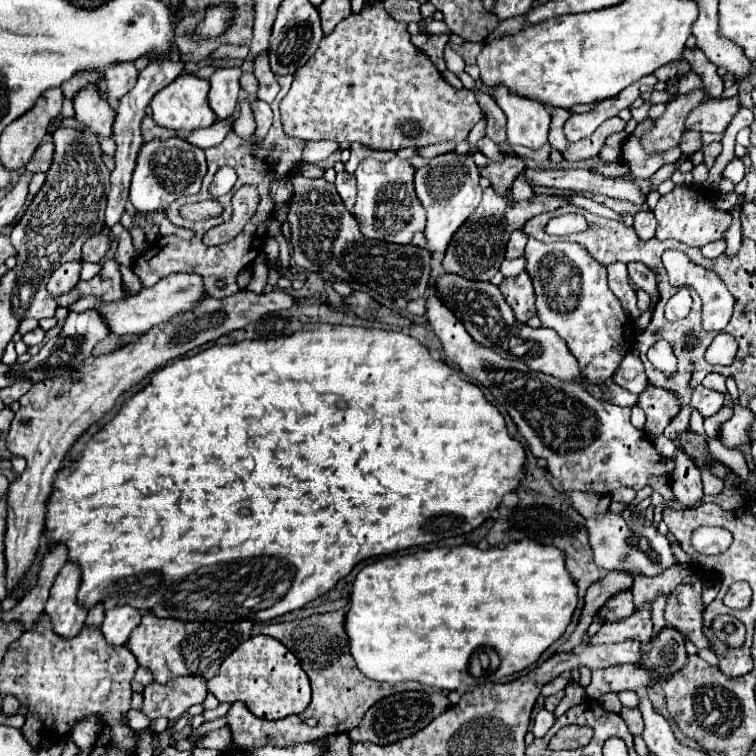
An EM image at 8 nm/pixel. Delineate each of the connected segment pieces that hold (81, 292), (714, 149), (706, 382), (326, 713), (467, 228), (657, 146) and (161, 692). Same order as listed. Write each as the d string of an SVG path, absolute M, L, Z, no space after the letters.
M114 258L104 260L102 270L100 270L98 276L94 276L88 282L80 280L72 292L56 298L56 302L60 306L70 306L72 302L76 302L76 296L90 296L90 294L98 296L102 302L114 302L114 300L126 298L126 294L122 292L120 264Z
M712 142L712 144L704 146L704 148L702 148L704 164L706 164L708 168L712 168L712 164L716 162L716 158L718 158L718 154L720 154L720 152L722 152L722 144L720 144L720 142Z
M716 372L708 374L702 381L702 385L710 390L727 393L726 378Z
M342 608L336 612L318 614L318 616L310 616L310 618L302 618L302 620L294 620L294 622L264 624L260 628L262 634L278 638L282 644L286 644L288 650L294 652L296 658L300 660L302 670L308 674L310 686L312 686L312 702L300 714L300 718L306 720L306 718L314 716L318 720L318 724L314 728L316 738L352 730L354 726L360 724L366 710L384 696L404 692L404 690L424 690L424 686L418 682L380 684L380 682L366 678L358 670L358 666L350 654L350 644L348 644L346 630L344 630L344 618L346 618L346 610Z
M486 188L480 206L474 210L474 214L454 234L454 238L446 250L444 262L442 262L444 272L446 274L458 274L462 278L470 278L476 282L490 282L494 278L494 274L500 270L510 234L514 230L520 230L536 214L550 212L550 210L562 208L566 204L568 204L568 196L560 196L560 194L552 194L552 196L536 194L532 200L508 202L506 198L498 196L492 188Z
M694 90L692 94L684 94L674 98L668 106L662 118L654 122L654 126L642 134L642 148L650 154L660 154L662 150L672 150L680 144L680 136L684 132L684 120L696 106L702 104L704 90Z
M200 676L172 678L164 686L160 686L158 682L152 682L144 690L142 712L152 720L164 716L170 722L174 722L182 714L186 714L190 706L202 704L206 694L208 694L206 680Z

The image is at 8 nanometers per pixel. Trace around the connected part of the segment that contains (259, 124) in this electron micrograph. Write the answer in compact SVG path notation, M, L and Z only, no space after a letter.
M256 98L256 100L252 100L250 108L252 108L254 122L256 122L255 135L258 138L264 138L266 132L270 130L270 126L272 126L272 110L270 110L270 104L266 104L266 102L262 102L262 100Z

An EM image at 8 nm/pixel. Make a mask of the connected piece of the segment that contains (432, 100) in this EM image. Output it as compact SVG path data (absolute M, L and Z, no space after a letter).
M370 2L360 14L350 14L330 36L324 36L316 54L294 74L292 88L280 102L284 134L302 140L362 142L374 150L420 148L438 142L464 142L482 110L472 90L452 88L412 42L404 22L396 22L384 10L382 2Z

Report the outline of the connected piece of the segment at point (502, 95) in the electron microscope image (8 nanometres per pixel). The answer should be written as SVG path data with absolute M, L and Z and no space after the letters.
M506 86L498 88L484 88L486 94L494 96L496 104L508 118L508 142L522 144L532 150L542 148L548 142L548 128L550 128L550 114L548 110L522 96L514 96L506 90Z

